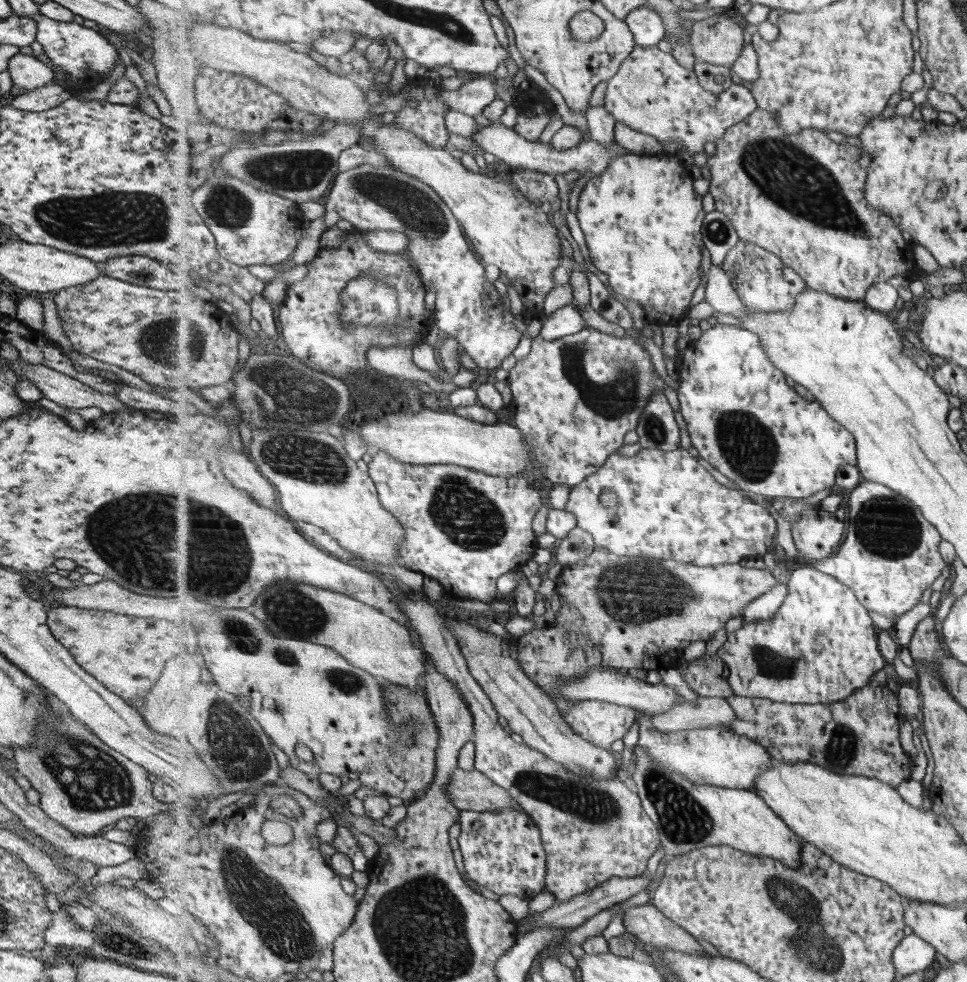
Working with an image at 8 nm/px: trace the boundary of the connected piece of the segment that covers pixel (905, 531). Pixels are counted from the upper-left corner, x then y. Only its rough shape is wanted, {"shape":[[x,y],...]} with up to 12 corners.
{"shape":[[861,479],[837,554],[808,564],[890,620],[950,566],[912,500]]}

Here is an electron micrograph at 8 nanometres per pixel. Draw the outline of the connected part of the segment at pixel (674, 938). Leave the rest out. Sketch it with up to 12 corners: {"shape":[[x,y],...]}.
{"shape":[[653,904],[630,907],[623,924],[649,945],[707,952]]}

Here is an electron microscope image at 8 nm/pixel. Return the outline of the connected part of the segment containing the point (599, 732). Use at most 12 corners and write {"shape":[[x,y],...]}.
{"shape":[[581,700],[565,718],[581,738],[610,750],[635,710]]}

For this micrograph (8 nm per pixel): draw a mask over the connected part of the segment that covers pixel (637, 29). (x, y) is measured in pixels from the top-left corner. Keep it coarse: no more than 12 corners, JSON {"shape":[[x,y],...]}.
{"shape":[[651,7],[624,21],[639,46],[669,39],[664,19]]}

